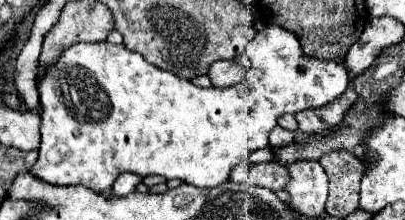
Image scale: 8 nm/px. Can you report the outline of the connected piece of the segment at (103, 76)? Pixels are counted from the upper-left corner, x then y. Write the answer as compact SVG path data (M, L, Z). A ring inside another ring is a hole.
M260 25L256 37L248 43L246 55L252 67L244 81L226 89L202 89L192 81L178 79L174 73L154 67L140 53L128 51L124 45L102 41L68 47L38 87L44 127L40 157L30 175L50 185L84 185L94 193L110 191L116 177L124 171L142 177L162 175L166 179L182 179L196 187L216 187L228 181L230 171L246 161L250 153L268 147L268 135L278 125L280 115L322 107L338 99L354 81L346 69L346 59L316 61L306 57L298 37L276 25Z

